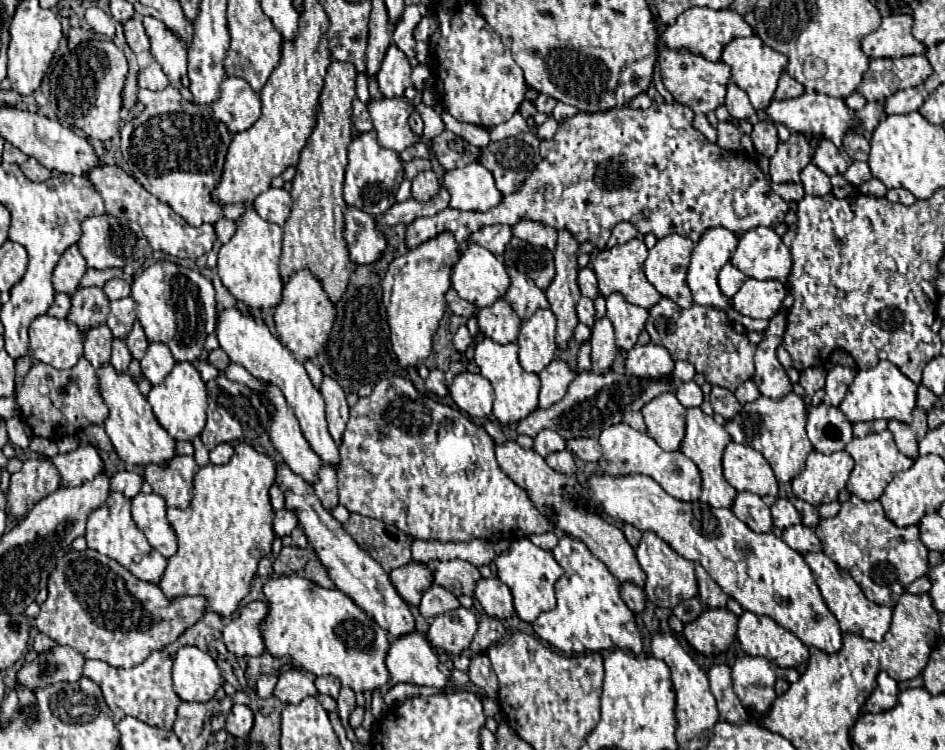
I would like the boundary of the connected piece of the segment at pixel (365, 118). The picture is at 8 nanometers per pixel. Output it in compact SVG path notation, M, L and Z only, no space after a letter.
M356 98L354 100L354 112L352 112L352 122L358 132L368 132L372 128L372 120L368 114L368 108Z

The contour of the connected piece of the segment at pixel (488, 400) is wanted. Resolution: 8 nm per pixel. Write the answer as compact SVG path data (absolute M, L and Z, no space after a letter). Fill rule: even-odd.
M458 374L450 384L450 396L456 406L472 418L484 418L492 412L494 388L480 374Z

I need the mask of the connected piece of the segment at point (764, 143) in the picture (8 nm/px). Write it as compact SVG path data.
M762 120L762 122L756 122L754 124L754 130L750 134L752 142L754 142L754 148L764 154L764 156L772 156L776 152L776 146L778 146L778 134L776 134L776 126Z

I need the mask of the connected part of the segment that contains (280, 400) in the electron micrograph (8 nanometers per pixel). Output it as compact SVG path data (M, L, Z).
M266 386L266 390L276 406L270 426L270 440L274 448L284 456L284 462L294 474L302 476L306 482L316 482L316 472L322 466L320 456L310 448L310 444L302 436L298 420L288 408L282 392L276 386Z

